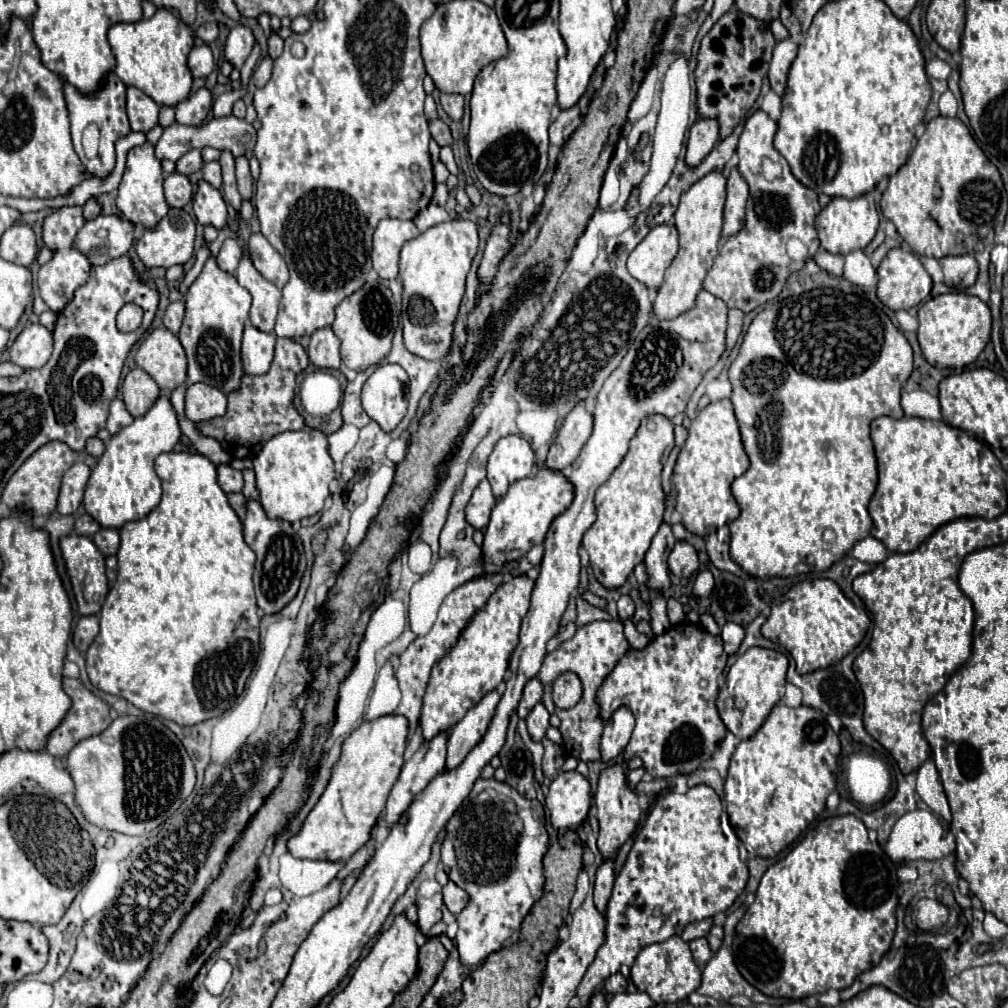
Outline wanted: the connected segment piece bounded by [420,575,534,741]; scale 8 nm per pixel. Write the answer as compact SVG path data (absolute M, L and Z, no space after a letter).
M526 575L510 577L506 583L502 583L488 603L470 619L450 653L434 665L420 715L424 741L440 735L440 731L450 731L470 707L474 707L486 693L494 691L504 679L510 655L518 643L520 623L530 607L532 589L534 581Z

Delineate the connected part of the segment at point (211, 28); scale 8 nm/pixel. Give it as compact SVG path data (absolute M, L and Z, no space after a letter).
M202 23L196 29L196 37L202 39L204 43L212 43L218 37L218 25L216 23Z

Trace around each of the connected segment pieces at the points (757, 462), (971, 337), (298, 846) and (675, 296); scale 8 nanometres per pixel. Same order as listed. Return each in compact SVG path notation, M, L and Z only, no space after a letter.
M812 289L808 293L800 293L794 297L788 297L786 303L778 301L762 309L748 333L744 335L742 347L738 357L732 361L728 375L732 383L732 405L736 411L736 419L740 425L742 433L742 443L744 449L750 457L750 467L744 475L740 475L732 483L732 495L740 505L740 515L736 521L730 523L730 557L736 565L740 565L746 573L754 577L790 577L790 575L800 575L800 573L810 573L810 571L826 571L830 569L838 559L848 555L852 547L870 535L872 529L872 517L868 515L868 501L876 489L878 483L878 471L876 471L876 457L874 457L874 447L870 439L870 423L876 417L888 415L900 419L902 407L900 407L900 389L904 381L912 373L912 347L906 341L906 337L892 325L888 315L872 305L868 299L858 297L858 295L848 295L836 289Z
M946 293L932 297L918 309L918 343L928 363L940 369L962 369L978 359L990 339L990 309L986 303L966 293Z
M384 715L374 721L364 721L356 731L352 731L348 739L344 739L340 759L332 767L330 781L324 793L320 795L318 803L304 819L300 831L288 839L288 853L292 853L292 857L346 863L362 845L366 845L366 841L370 839L370 829L382 815L388 793L400 775L402 761L404 761L404 749L406 749L406 733L408 733L408 721L404 717Z
M708 173L680 197L680 205L674 215L676 229L680 233L680 249L672 265L664 273L664 283L656 291L656 299L652 303L652 315L656 319L674 319L684 311L696 307L696 295L702 291L704 277L718 255L724 199L726 177L722 173Z

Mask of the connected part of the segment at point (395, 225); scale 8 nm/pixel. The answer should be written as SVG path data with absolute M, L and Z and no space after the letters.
M382 219L374 231L372 263L374 271L382 279L398 277L398 255L406 241L418 237L420 231L414 221L402 219Z

